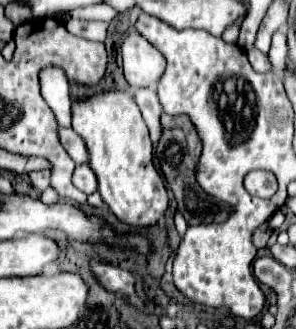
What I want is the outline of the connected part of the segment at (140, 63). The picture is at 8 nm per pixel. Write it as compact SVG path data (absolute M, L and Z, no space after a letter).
M129 32L123 40L121 58L125 80L133 88L153 88L165 70L163 54L137 32Z

